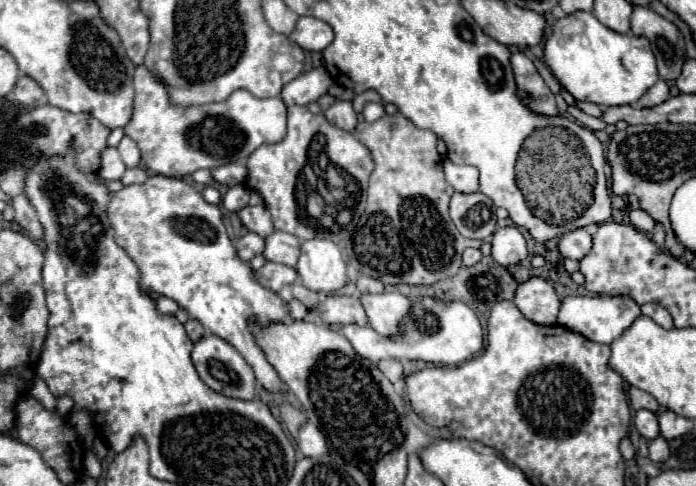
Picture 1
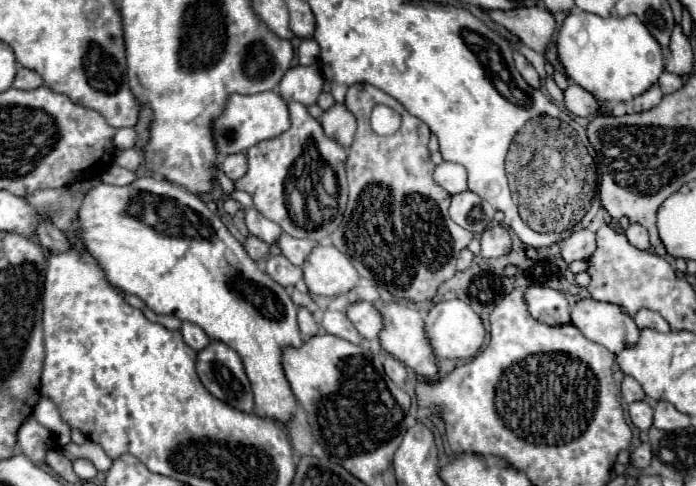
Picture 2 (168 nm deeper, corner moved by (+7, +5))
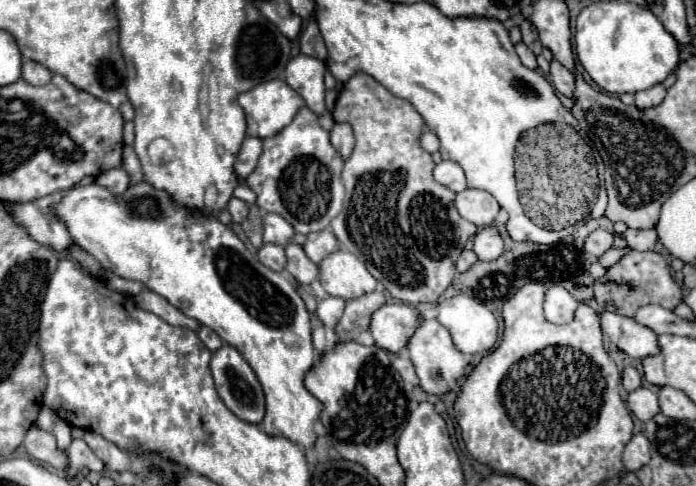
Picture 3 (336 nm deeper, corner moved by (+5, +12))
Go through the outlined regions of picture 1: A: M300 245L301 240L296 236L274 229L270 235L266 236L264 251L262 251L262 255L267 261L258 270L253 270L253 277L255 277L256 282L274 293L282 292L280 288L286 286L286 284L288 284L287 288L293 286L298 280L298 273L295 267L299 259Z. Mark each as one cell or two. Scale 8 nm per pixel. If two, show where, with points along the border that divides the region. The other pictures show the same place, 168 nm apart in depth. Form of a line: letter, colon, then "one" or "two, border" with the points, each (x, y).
A: two, border (267, 261), (285, 263), (294, 268)

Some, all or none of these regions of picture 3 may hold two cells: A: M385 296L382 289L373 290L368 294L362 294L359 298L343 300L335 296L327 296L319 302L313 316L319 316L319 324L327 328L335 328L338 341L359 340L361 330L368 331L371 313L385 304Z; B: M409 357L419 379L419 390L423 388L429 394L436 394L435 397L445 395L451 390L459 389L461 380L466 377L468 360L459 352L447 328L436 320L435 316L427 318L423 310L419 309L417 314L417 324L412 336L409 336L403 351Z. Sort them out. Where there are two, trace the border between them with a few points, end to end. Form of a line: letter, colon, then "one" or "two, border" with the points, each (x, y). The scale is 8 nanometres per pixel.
A: two, border (346, 300), (342, 315), (335, 327)
B: one

